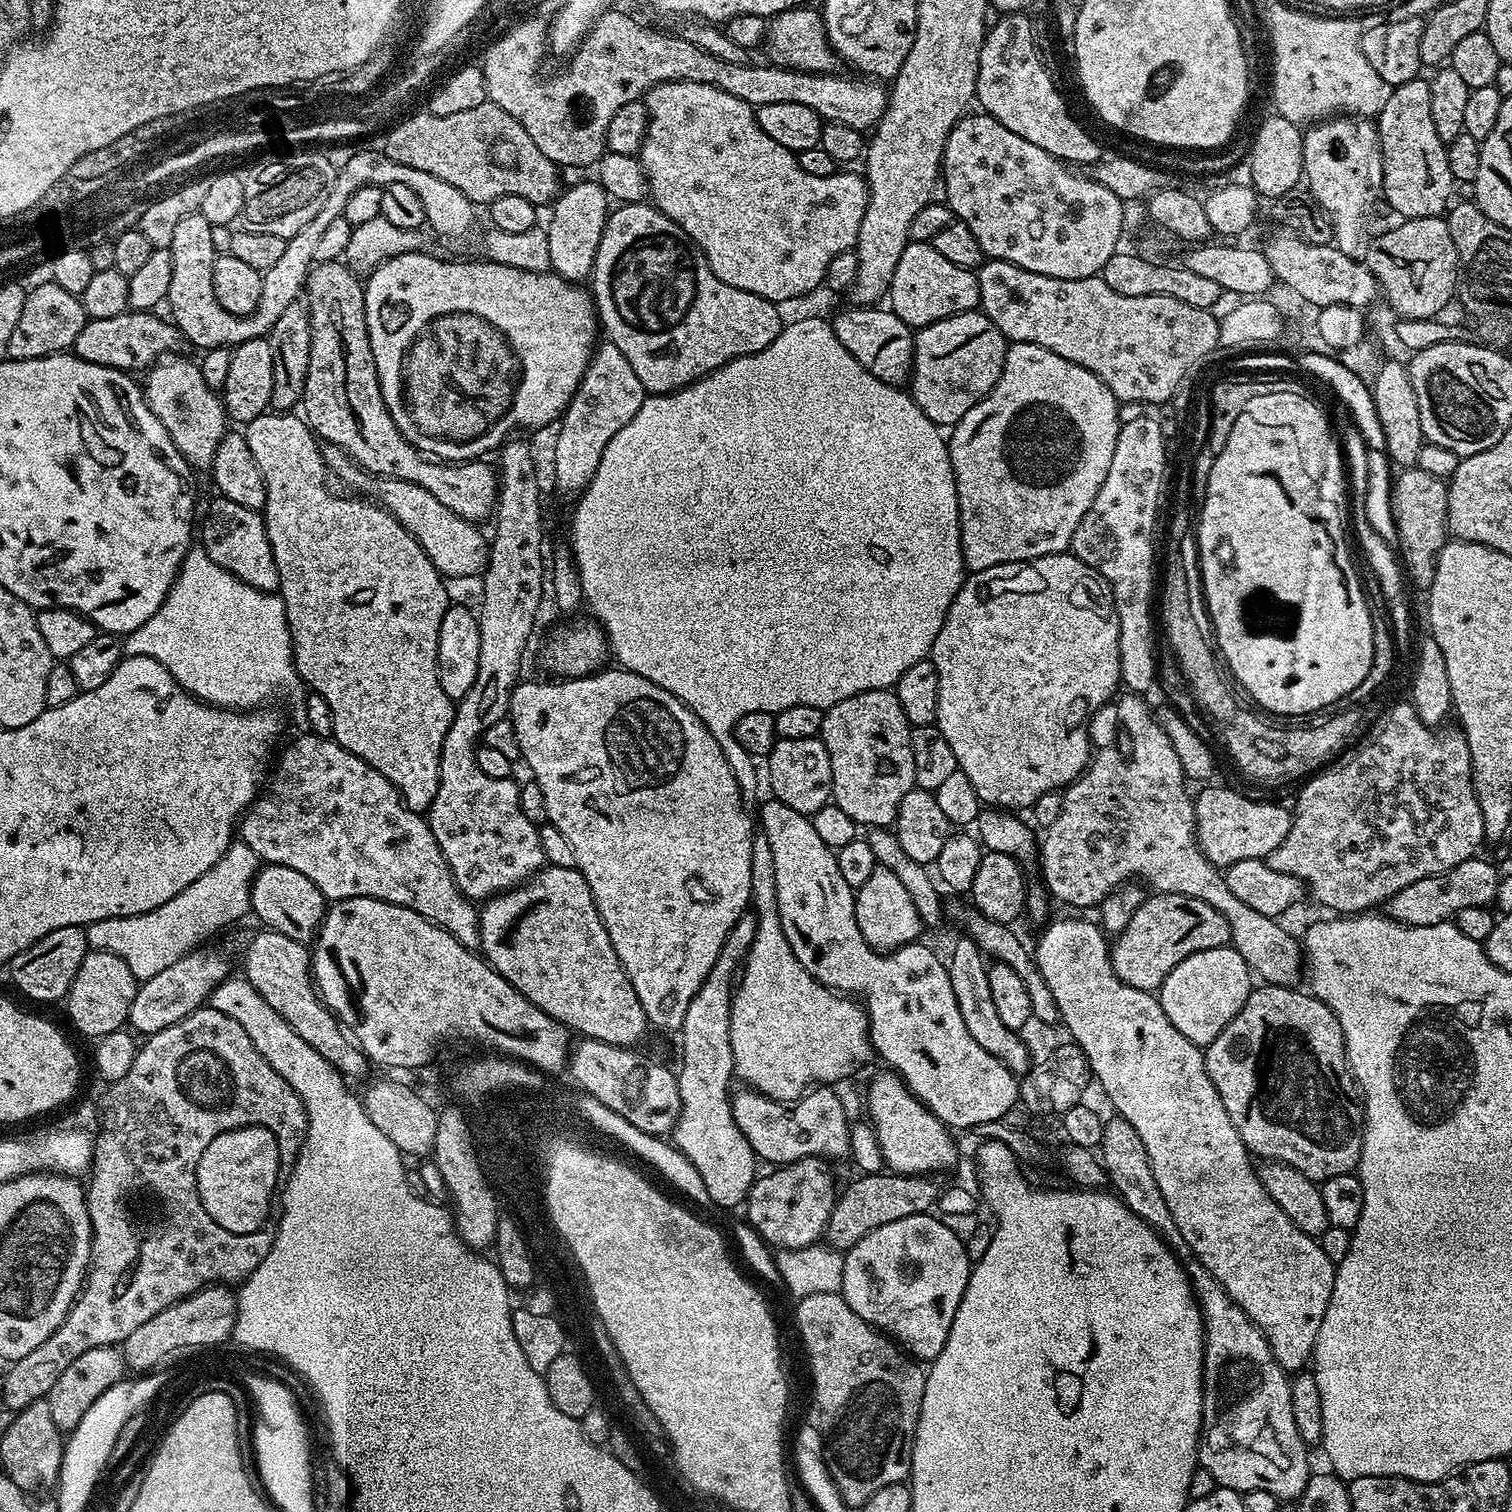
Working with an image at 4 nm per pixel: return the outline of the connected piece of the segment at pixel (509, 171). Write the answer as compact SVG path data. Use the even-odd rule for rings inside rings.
M491 102L445 116L435 116L433 112L421 110L417 116L412 116L409 120L402 121L397 128L389 130L382 150L390 158L394 158L394 162L402 162L402 166L414 166L414 170L426 170L434 174L434 178L450 182L450 186L462 190L462 194L466 194L466 198L470 198L477 206L492 204L506 194L518 194L518 198L526 198L531 204L548 206L557 199L562 188L557 164L550 162L550 158L546 158L546 154L542 154L542 150L534 146L534 138L526 134L518 121L510 118L510 114L502 110L502 106Z

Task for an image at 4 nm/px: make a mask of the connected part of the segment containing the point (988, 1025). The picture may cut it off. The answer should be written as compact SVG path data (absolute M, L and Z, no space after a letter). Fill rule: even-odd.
M960 936L950 958L947 961L950 974L950 986L953 987L954 998L957 999L958 1010L961 1011L962 1022L966 1030L973 1035L974 1042L978 1043L987 1053L994 1054L1010 1071L1017 1076L1028 1072L1032 1064L1030 1054L1022 1036L999 1021L998 1010L995 1009L994 998L991 997L988 964L985 955L970 937Z

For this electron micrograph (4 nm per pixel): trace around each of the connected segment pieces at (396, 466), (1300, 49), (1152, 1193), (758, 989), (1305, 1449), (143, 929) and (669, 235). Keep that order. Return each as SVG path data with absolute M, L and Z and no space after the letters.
M331 260L325 264L316 264L312 271L308 273L308 283L306 285L306 303L308 313L310 314L310 326L312 327L312 337L310 338L310 370L306 374L306 390L304 391L304 399L302 401L303 415L306 417L306 423L321 441L333 448L340 449L344 455L348 456L353 463L364 469L367 473L376 478L404 479L406 482L413 483L426 490L429 494L434 494L442 505L452 510L460 519L469 520L471 522L479 522L493 515L494 509L498 503L498 472L495 467L492 468L487 463L487 459L466 460L463 462L441 462L435 458L425 458L416 447L406 442L406 438L402 438L402 434L398 430L398 426L394 422L394 418L390 418L386 402L382 398L382 390L378 382L378 370L374 362L374 354L370 346L370 334L366 326L366 310L364 309L364 284L361 277L347 263Z
M1290 14L1284 16L1288 20L1288 32L1276 32L1276 103L1280 105L1280 111L1284 112L1284 118L1301 126L1311 126L1317 122L1323 122L1337 114L1351 114L1357 118L1375 118L1380 115L1382 106L1386 106L1392 93L1392 85L1388 84L1366 62L1366 54L1362 54L1362 34L1365 25L1359 20L1343 20L1342 18L1314 18L1310 14Z
M1113 1115L1111 1119L1104 1120L1098 1152L1115 1195L1124 1201L1130 1211L1138 1214L1138 1218L1145 1220L1173 1252L1183 1253L1188 1243L1186 1238L1182 1238L1182 1230L1178 1230L1178 1222L1174 1222L1174 1214L1170 1214L1170 1206L1166 1206L1166 1198L1162 1198L1162 1190L1158 1190L1158 1182L1154 1182L1154 1170L1150 1166L1146 1146L1142 1146L1142 1138L1138 1138L1138 1130L1134 1130L1134 1126L1120 1116Z
M762 834L753 835L752 838L750 886L750 908L756 913L756 929L754 942L742 965L744 977L741 980L739 977L732 994L730 1050L734 1050L734 1076L739 1083L740 1080L744 1083L741 1085L769 1096L771 1100L795 1102L817 1086L839 1085L839 1080L854 1075L863 1064L874 1060L872 1039L868 1036L868 1013L855 999L815 980L810 970L806 970L806 966L794 958L794 950L790 950L790 942L786 942L786 934L782 934L778 914L774 853L770 850L770 842Z
M1192 1262L1192 1265L1190 1263L1187 1265L1186 1271L1204 1323L1204 1425L1200 1427L1199 1467L1208 1470L1221 1488L1232 1488L1241 1494L1250 1490L1266 1490L1266 1494L1274 1494L1276 1499L1281 1502L1299 1501L1302 1490L1306 1490L1306 1482L1310 1475L1310 1467L1308 1468L1310 1448L1305 1444L1302 1434L1298 1434L1298 1426L1294 1426L1294 1406L1290 1406L1292 1386L1289 1373L1284 1371L1278 1358L1274 1358L1262 1330L1258 1326L1254 1326L1254 1322L1249 1316L1236 1305L1234 1298L1230 1298L1230 1294L1226 1294L1226 1290L1218 1282L1218 1278L1214 1278L1214 1274L1210 1274L1210 1270L1206 1270L1206 1266L1202 1266L1199 1262Z
M185 884L184 889L178 895L170 898L170 902L166 902L146 914L134 914L122 918L102 918L98 922L87 925L86 931L91 951L109 952L122 958L122 962L126 962L126 966L130 966L130 974L134 974L137 982L143 982L154 978L154 974L162 974L162 970L166 970L166 966L174 966L176 960L181 960L187 952L193 951L199 945L196 943L203 936L217 935L221 931L220 908L200 908L200 892L192 892L192 887Z
M648 202L620 204L617 209L617 212L615 209L605 222L601 244L598 246L596 261L590 275L590 291L598 311L599 323L602 325L603 331L604 328L608 331L607 339L614 346L618 346L622 350L622 354L630 360L630 364L635 373L638 374L638 379L648 394L677 392L678 389L684 388L696 380L701 380L702 377L718 370L723 364L729 364L734 358L742 358L754 354L758 350L766 350L766 346L770 346L770 342L774 342L774 338L778 338L782 327L780 312L776 309L779 307L773 301L762 298L758 294L750 294L746 290L726 286L726 282L722 282L722 278L718 278L718 274L714 274L714 270L710 270L704 257L704 251L692 241L690 234L686 234L686 230L682 230L682 226L678 226L678 222L666 218L666 214L662 214Z

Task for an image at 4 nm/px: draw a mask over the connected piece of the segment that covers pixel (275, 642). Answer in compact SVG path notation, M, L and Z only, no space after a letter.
M200 546L189 548L184 555L176 581L162 606L154 610L154 618L142 622L138 630L123 637L122 643L124 656L145 656L162 662L191 696L214 708L256 710L272 702L268 700L275 696L289 696L300 702L306 695L305 685L292 661L292 639L284 599L276 592L263 592L234 578L234 574L222 570Z

